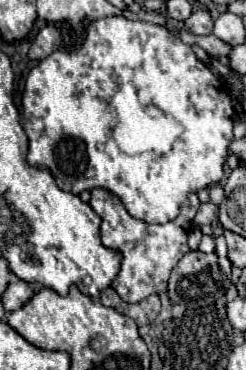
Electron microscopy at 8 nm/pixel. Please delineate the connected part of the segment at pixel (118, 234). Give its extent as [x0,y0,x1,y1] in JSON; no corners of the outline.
[90,188,200,302]

